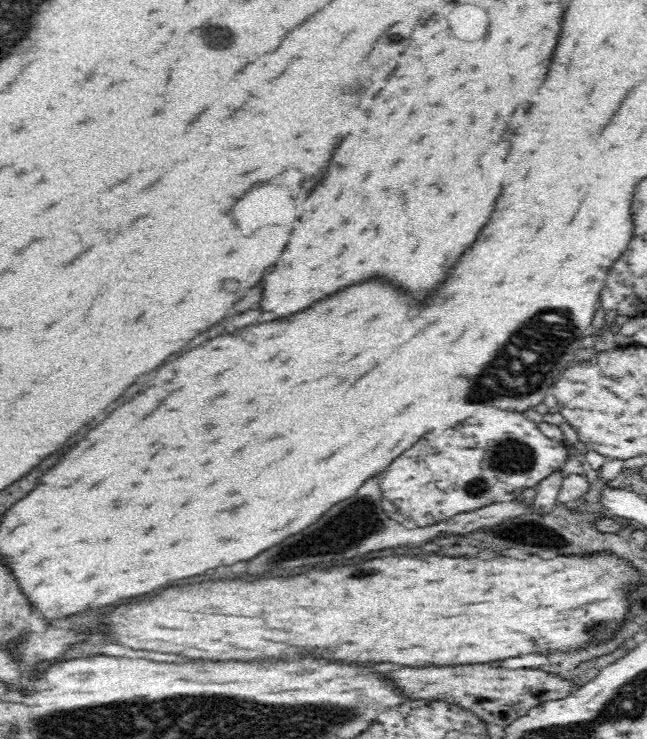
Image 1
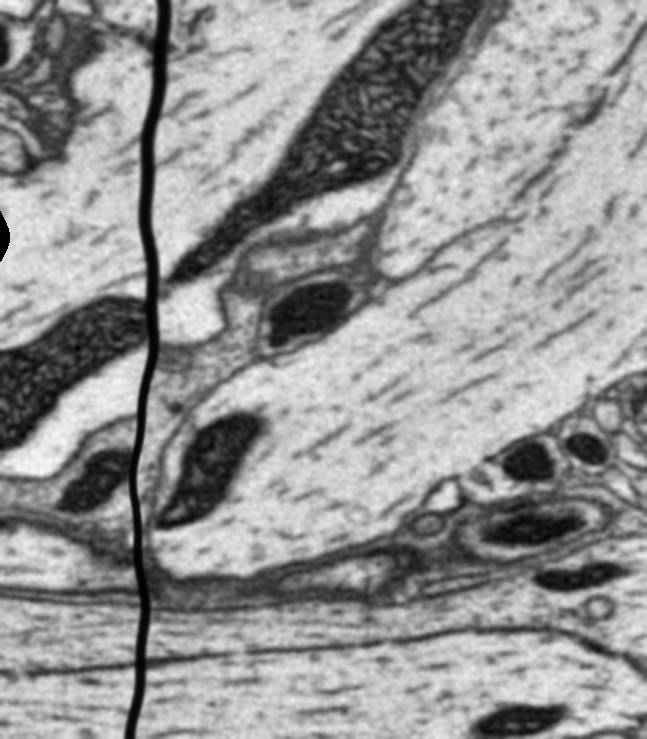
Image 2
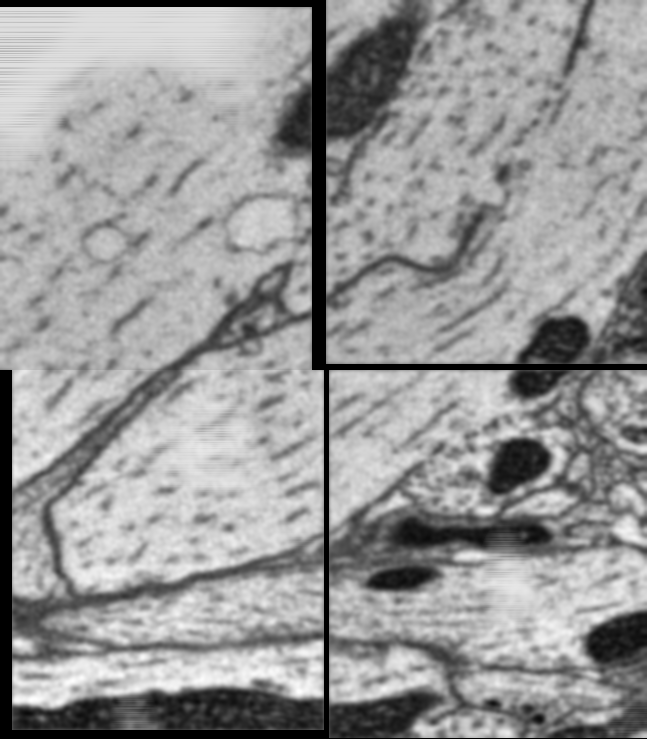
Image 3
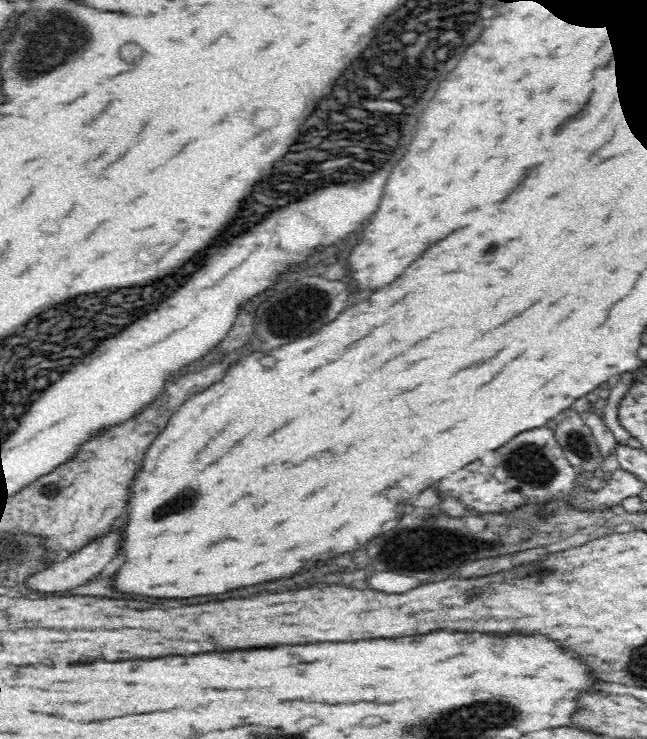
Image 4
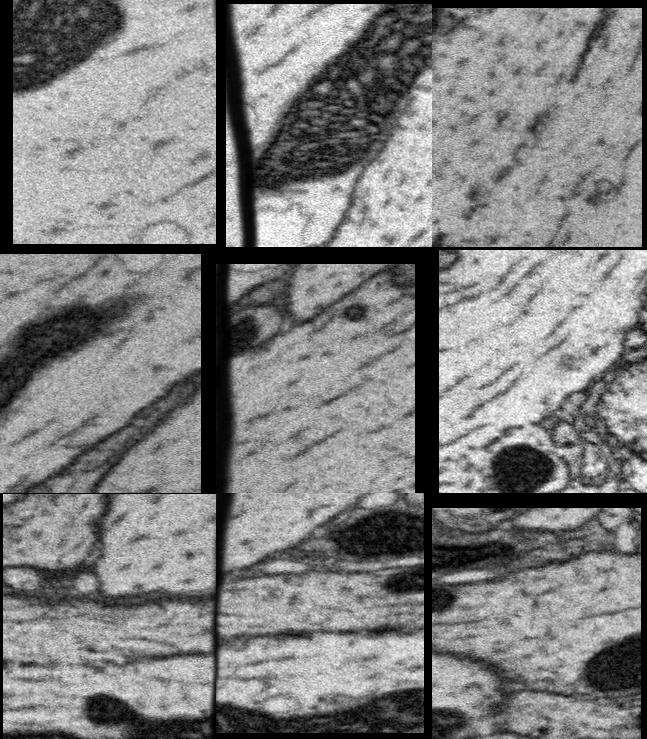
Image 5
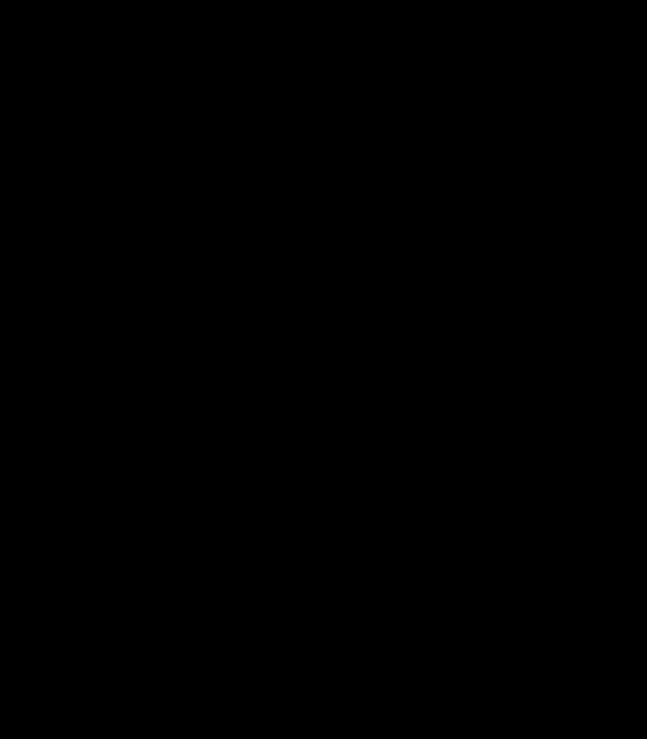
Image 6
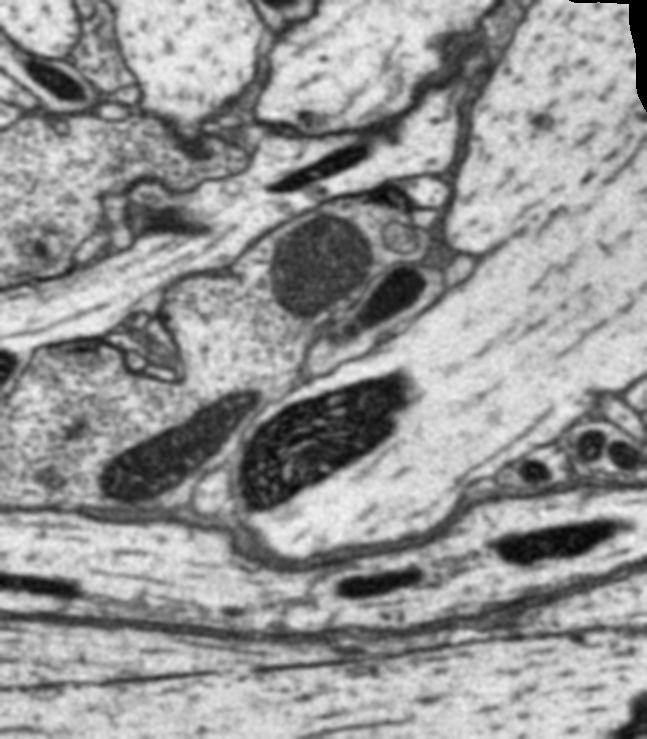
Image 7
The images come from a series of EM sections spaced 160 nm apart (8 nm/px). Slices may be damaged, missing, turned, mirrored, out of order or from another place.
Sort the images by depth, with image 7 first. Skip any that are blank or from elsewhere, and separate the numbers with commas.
7, 2, 4, 5, 3, 1

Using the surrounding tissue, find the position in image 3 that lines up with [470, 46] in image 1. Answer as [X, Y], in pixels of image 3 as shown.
[472, 40]

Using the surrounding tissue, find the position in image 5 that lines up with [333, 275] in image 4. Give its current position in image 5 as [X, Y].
[300, 293]

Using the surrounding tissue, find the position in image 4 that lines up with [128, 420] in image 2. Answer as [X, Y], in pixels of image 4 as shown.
[117, 420]

